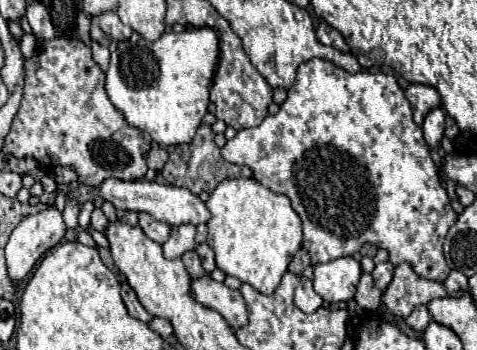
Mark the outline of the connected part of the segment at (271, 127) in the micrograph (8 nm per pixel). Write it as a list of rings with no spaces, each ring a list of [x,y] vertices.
[[[327,59],[301,63],[279,111],[267,115],[259,127],[239,131],[225,143],[221,155],[229,163],[251,167],[253,177],[261,185],[291,199],[295,213],[303,221],[301,247],[309,253],[313,265],[349,257],[361,245],[373,243],[379,249],[387,249],[389,261],[395,267],[409,263],[423,279],[439,283],[447,279],[451,269],[443,257],[443,239],[457,221],[457,213],[441,185],[423,131],[413,121],[411,105],[393,75],[369,71],[347,73]]]

